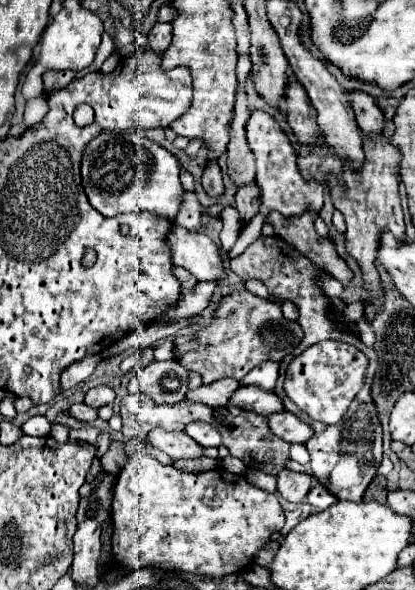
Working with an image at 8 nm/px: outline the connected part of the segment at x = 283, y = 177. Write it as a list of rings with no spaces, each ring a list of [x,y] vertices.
[[[255,110],[251,114],[251,118],[247,120],[247,142],[257,160],[257,186],[261,190],[261,204],[267,210],[277,210],[285,218],[301,216],[307,210],[317,214],[321,212],[323,190],[319,190],[319,186],[311,186],[311,182],[303,182],[297,168],[297,154],[269,114],[261,110]]]

